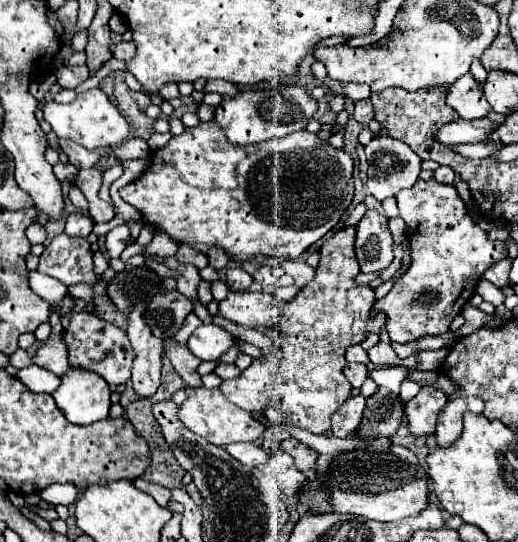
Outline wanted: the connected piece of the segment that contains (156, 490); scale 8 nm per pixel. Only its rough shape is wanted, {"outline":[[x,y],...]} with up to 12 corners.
{"outline":[[136,479],[134,485],[152,495],[162,507],[170,501],[170,489]]}

